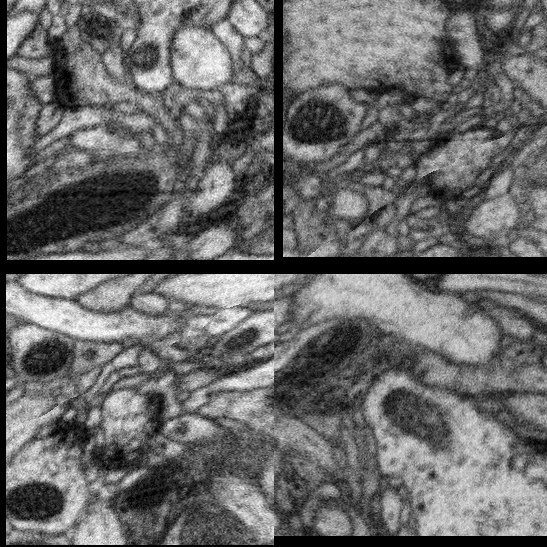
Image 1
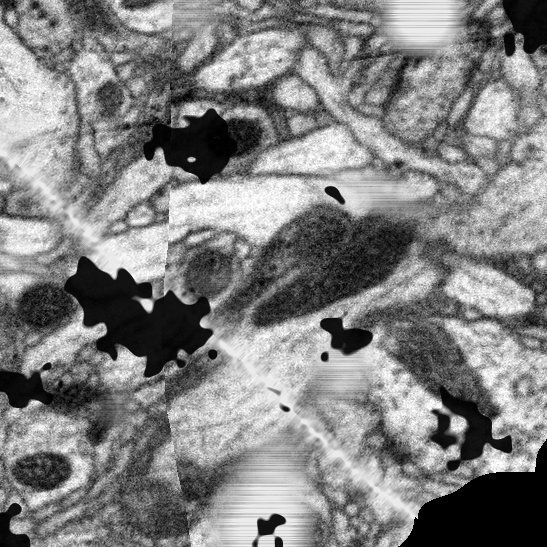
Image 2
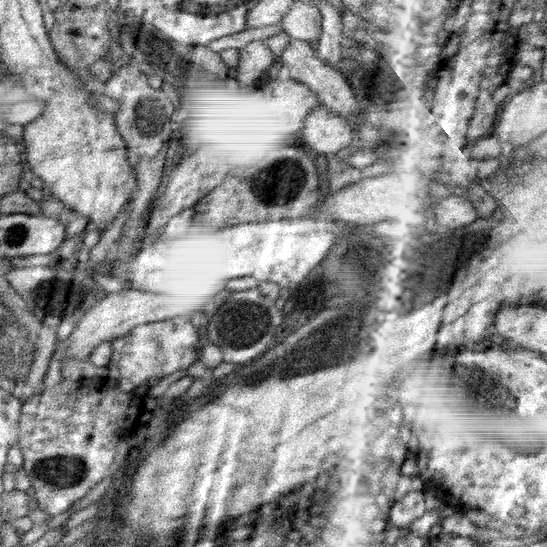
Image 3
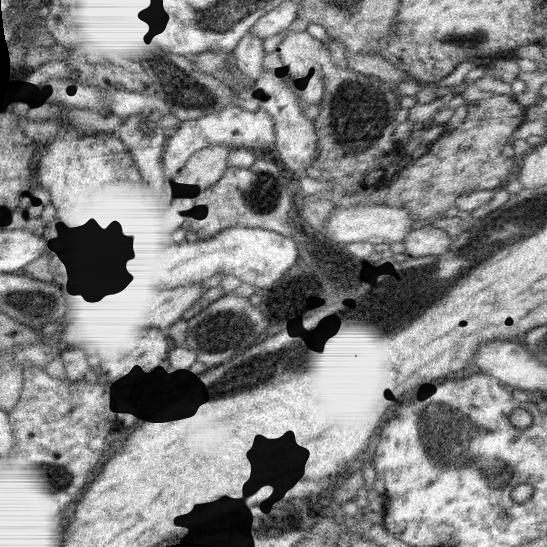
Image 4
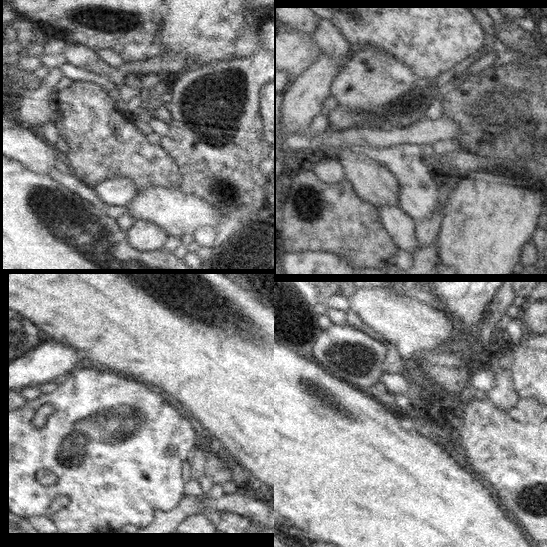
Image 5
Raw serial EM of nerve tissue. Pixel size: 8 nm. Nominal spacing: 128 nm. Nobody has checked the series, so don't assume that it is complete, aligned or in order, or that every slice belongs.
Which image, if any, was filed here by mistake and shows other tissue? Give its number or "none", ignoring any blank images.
none

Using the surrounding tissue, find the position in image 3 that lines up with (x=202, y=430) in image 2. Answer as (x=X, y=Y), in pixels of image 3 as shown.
(x=223, y=463)

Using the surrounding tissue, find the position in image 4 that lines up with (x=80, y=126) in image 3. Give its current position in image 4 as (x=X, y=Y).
(x=79, y=124)

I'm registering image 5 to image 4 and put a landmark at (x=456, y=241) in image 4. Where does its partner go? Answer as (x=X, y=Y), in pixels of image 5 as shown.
(x=120, y=239)

